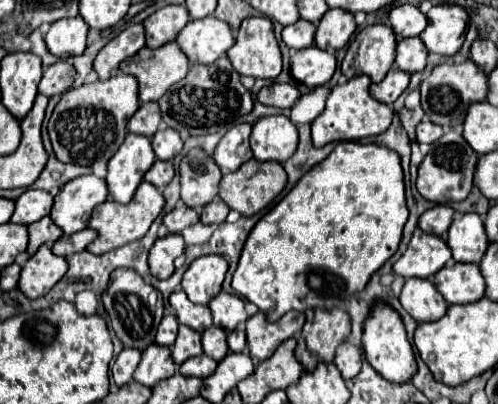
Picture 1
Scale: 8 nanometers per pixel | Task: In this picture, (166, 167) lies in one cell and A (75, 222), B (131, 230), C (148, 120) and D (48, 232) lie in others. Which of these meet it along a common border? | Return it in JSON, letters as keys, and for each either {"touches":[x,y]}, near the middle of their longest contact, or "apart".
{"A":"apart","B":{"touches":[152,184]},"C":"apart","D":"apart"}

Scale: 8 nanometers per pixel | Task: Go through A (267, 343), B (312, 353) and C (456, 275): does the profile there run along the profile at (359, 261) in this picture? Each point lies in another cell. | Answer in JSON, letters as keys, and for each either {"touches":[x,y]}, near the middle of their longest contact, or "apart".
{"A":{"touches":[281,316]},"B":{"touches":[328,310]},"C":"apart"}

